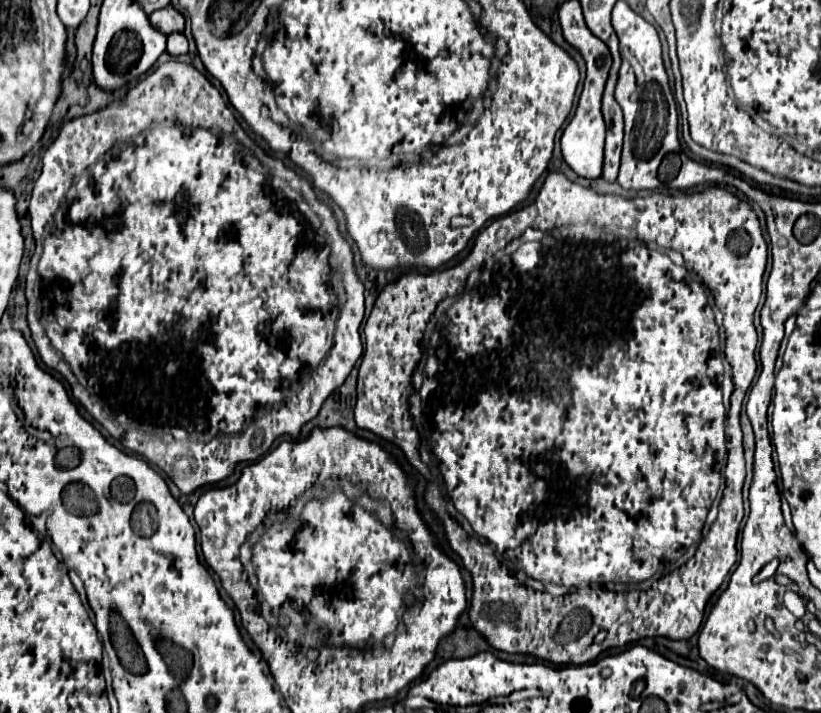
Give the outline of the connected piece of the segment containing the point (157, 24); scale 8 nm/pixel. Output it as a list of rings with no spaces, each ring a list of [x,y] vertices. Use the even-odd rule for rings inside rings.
[[[164,7],[160,11],[154,11],[150,15],[150,23],[154,29],[158,29],[162,35],[170,33],[182,33],[184,31],[184,17],[174,7]]]

